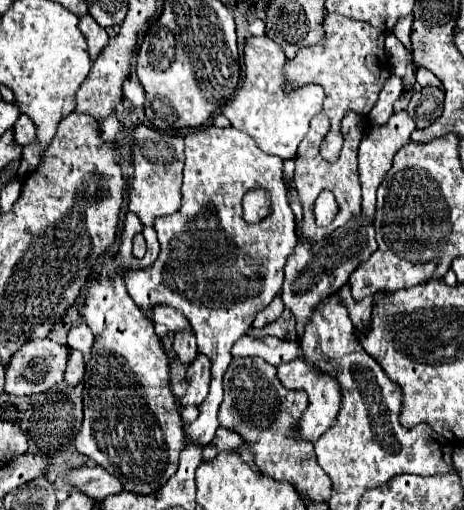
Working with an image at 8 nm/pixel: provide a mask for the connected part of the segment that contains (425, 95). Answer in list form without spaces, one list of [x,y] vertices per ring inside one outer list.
[[[427,87],[415,93],[409,101],[407,113],[415,119],[417,129],[425,129],[433,125],[443,113],[443,97],[445,93],[437,87]]]

